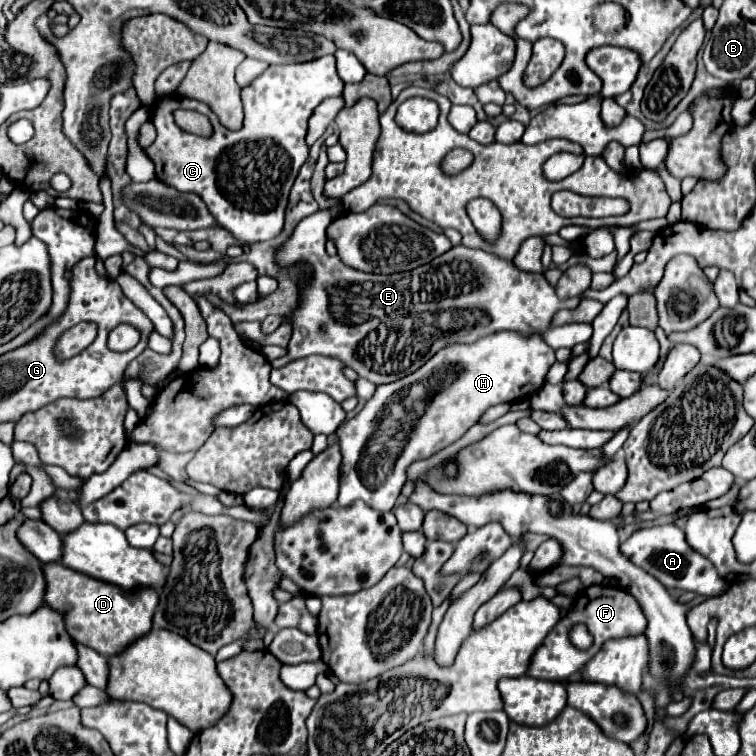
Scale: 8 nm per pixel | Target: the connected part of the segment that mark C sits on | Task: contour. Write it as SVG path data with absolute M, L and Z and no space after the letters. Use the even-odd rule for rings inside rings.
M331 54L301 64L269 66L241 90L245 120L241 130L235 132L221 126L219 118L203 102L183 96L161 96L151 114L157 138L143 152L155 164L157 180L179 192L199 194L215 222L223 230L229 230L239 242L253 244L269 240L283 228L289 190L309 156L305 142L307 120L325 98L341 96L343 86L335 68L335 56ZM175 106L205 114L213 124L213 134L203 138L181 130L173 120Z

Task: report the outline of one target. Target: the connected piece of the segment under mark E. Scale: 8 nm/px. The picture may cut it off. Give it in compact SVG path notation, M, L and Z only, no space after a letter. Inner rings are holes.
M329 210L307 216L277 248L277 266L291 267L302 259L312 265L313 275L300 283L300 301L289 320L295 328L287 348L289 354L270 362L273 368L319 354L341 360L347 368L353 368L359 378L371 380L373 384L387 384L415 372L447 344L471 344L497 330L543 332L545 342L553 350L573 348L591 338L591 324L551 328L553 314L561 308L575 308L575 304L581 302L579 298L561 300L551 284L537 280L533 272L521 272L509 260L459 244L429 264L405 274L365 274L345 266L339 256L327 256L325 228L331 220ZM463 276L477 278L477 284L473 284L467 294L459 294L459 278ZM511 290L525 290L527 294L517 308L511 304Z

